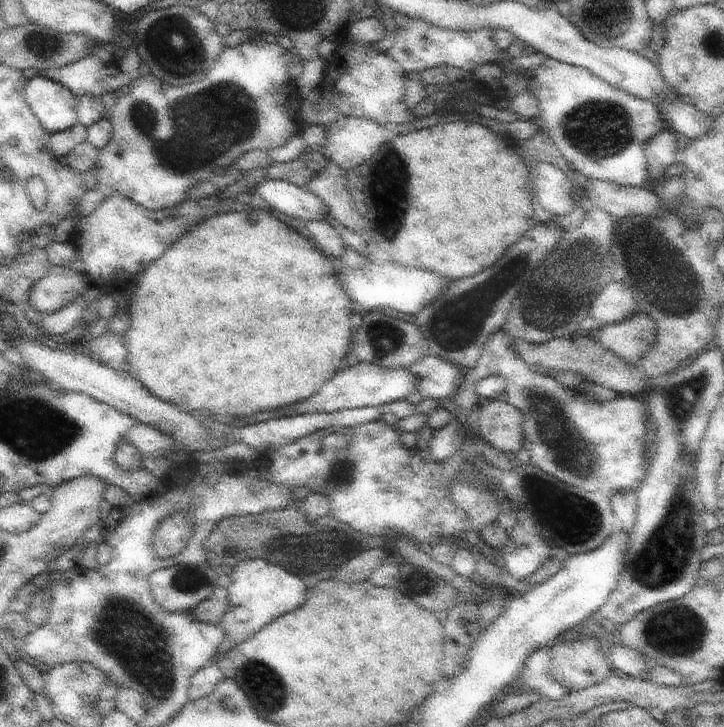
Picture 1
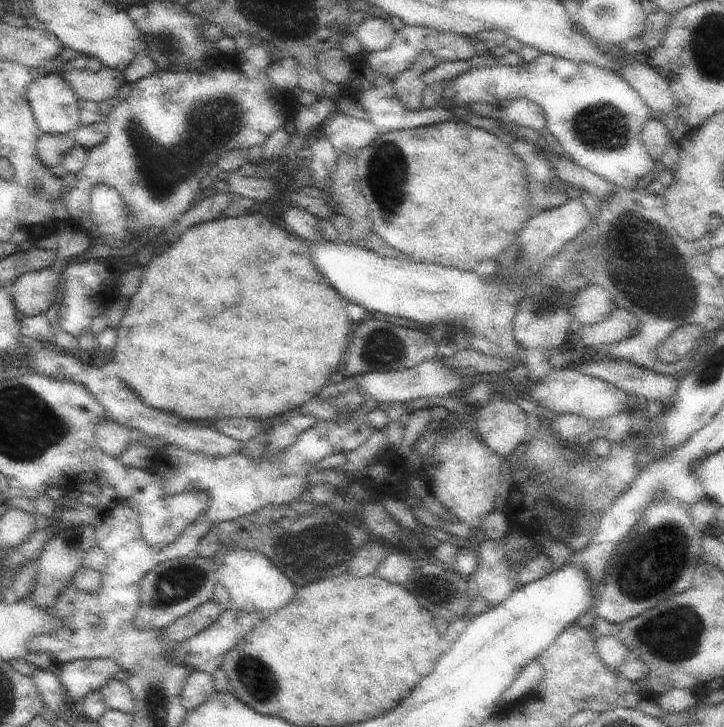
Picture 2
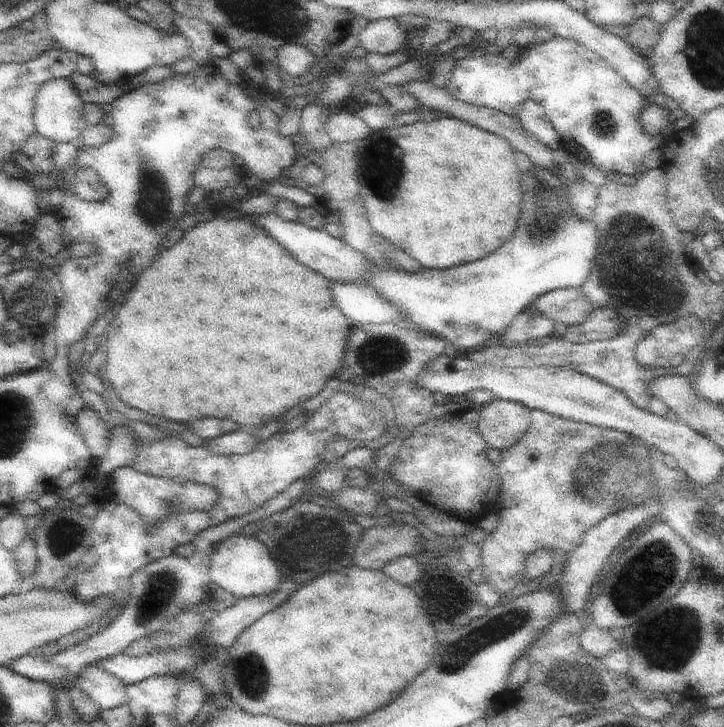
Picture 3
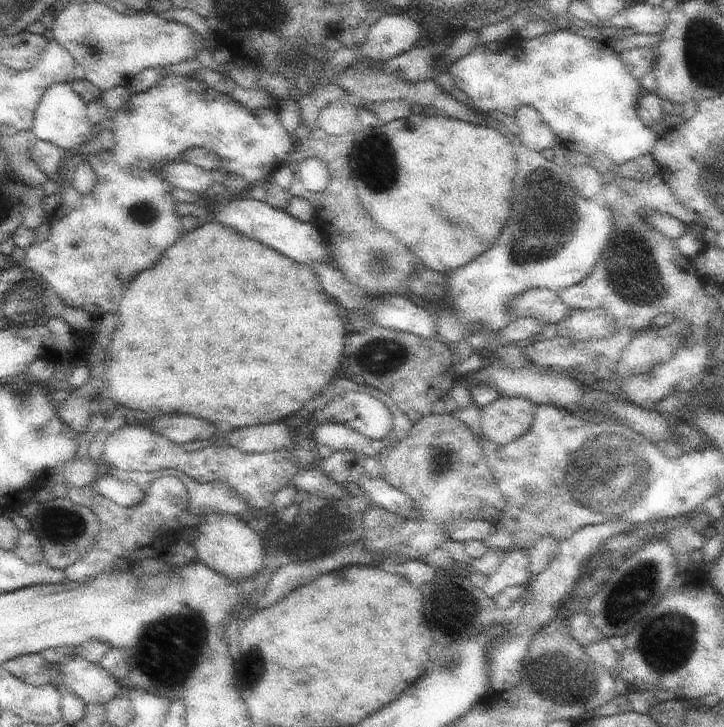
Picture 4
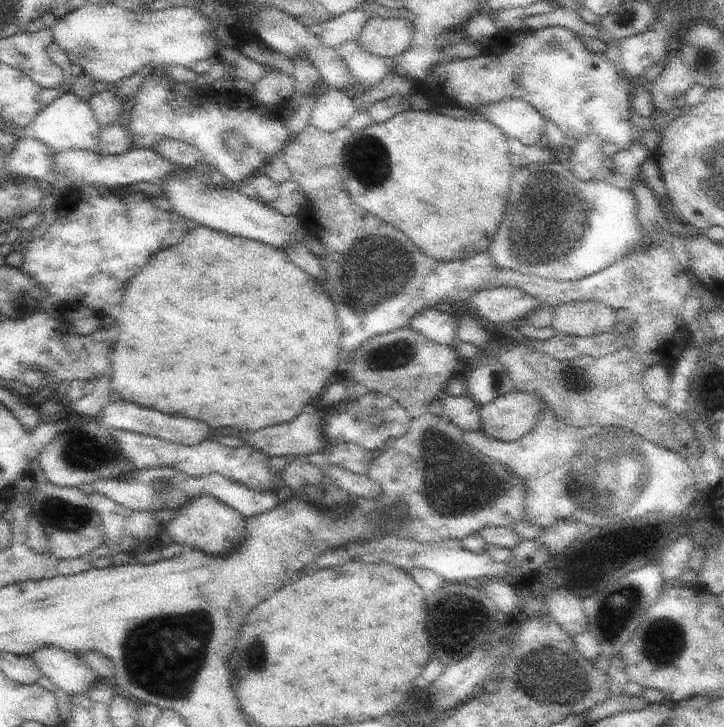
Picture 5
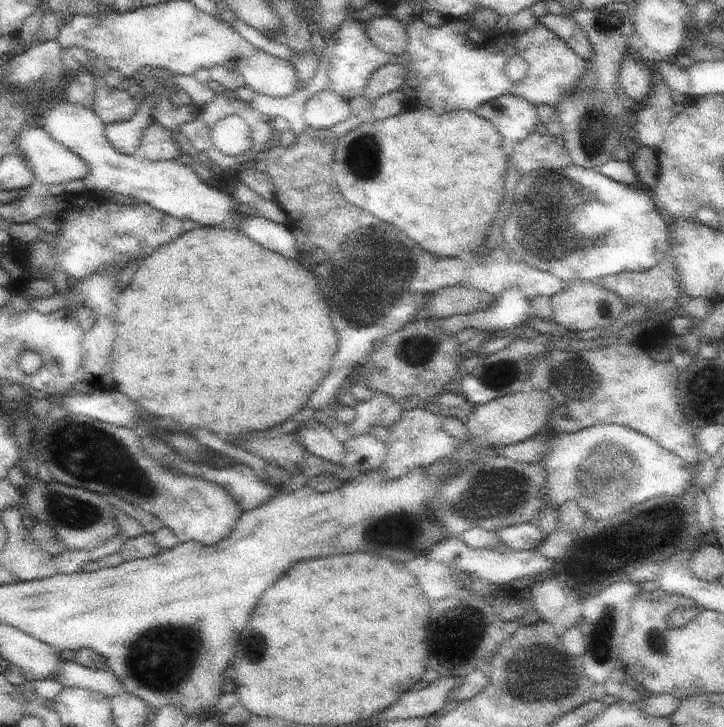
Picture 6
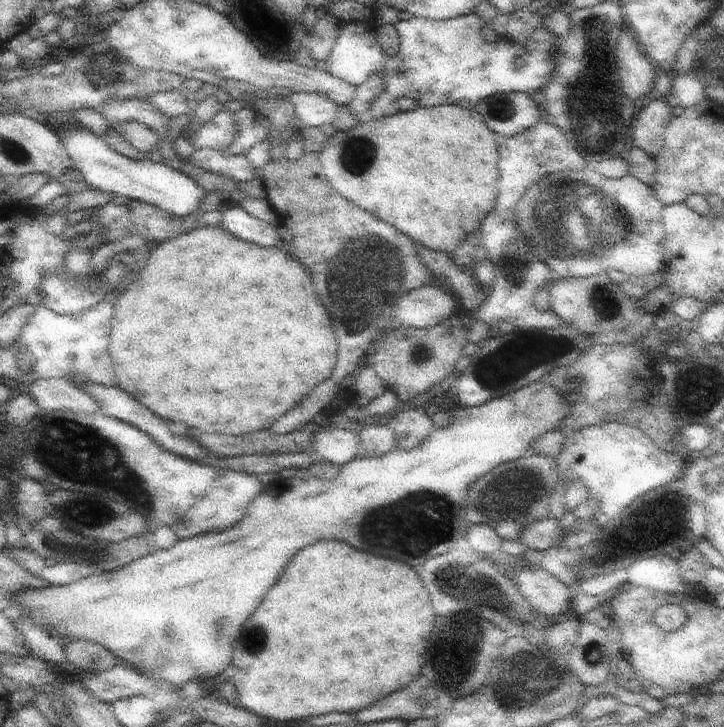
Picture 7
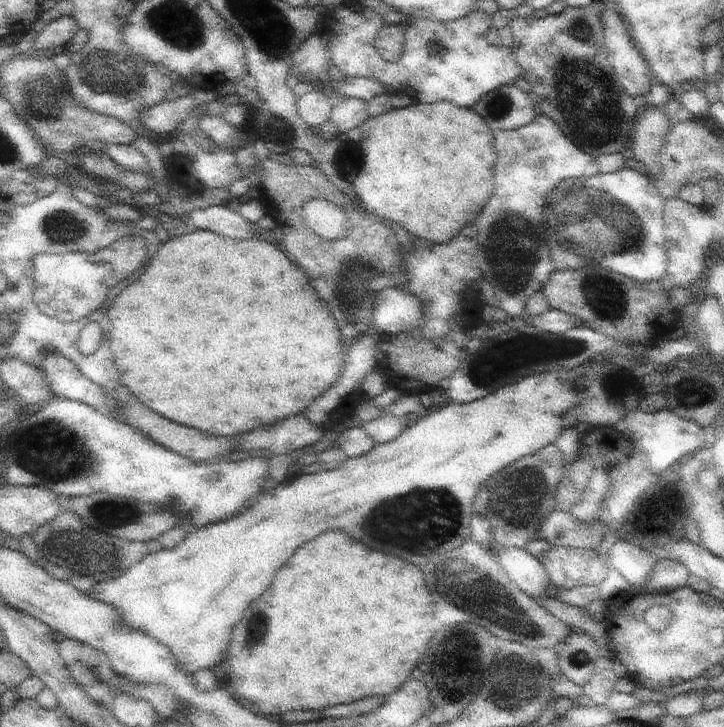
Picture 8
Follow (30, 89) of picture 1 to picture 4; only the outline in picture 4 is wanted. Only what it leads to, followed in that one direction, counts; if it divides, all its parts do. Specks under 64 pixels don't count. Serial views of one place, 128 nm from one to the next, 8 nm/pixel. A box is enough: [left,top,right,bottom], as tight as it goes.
[31,83,96,154]

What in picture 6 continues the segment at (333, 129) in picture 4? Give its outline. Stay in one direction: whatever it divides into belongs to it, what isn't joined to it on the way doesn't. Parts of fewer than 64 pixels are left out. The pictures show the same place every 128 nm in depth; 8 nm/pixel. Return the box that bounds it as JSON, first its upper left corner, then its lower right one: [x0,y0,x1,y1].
[304,89,351,129]

